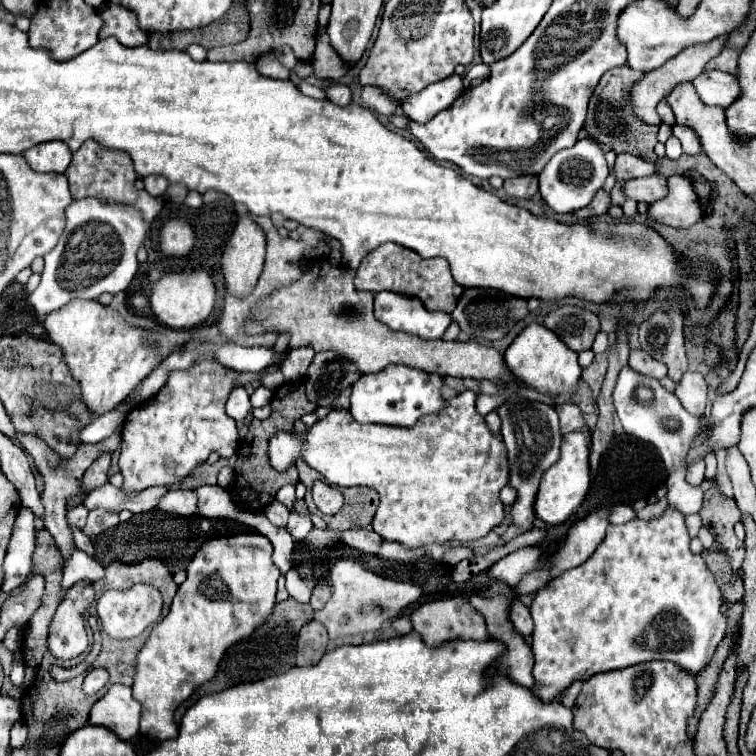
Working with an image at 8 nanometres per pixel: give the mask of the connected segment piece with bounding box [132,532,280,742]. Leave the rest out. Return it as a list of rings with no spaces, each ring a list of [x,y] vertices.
[[[236,534],[230,538],[216,538],[204,542],[190,564],[186,566],[186,580],[180,584],[178,594],[170,606],[170,612],[152,628],[150,638],[138,654],[134,676],[134,698],[142,704],[140,732],[148,738],[168,740],[178,736],[174,722],[174,710],[184,702],[198,686],[212,680],[224,652],[238,640],[250,636],[274,610],[278,568],[272,562],[272,544],[262,534]]]

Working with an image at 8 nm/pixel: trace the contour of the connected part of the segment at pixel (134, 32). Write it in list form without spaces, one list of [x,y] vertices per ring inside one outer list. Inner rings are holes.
[[[104,2],[98,8],[98,14],[104,22],[98,34],[100,38],[116,36],[124,46],[142,46],[148,42],[148,34],[138,26],[138,18],[132,10]]]

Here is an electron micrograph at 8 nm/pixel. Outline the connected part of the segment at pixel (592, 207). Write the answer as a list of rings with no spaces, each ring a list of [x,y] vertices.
[[[600,188],[598,194],[594,196],[594,200],[592,200],[586,208],[582,208],[582,210],[578,210],[578,212],[574,212],[574,214],[576,214],[576,218],[586,220],[586,218],[600,216],[600,214],[608,212],[608,208],[610,208],[610,194],[608,194],[604,188]]]

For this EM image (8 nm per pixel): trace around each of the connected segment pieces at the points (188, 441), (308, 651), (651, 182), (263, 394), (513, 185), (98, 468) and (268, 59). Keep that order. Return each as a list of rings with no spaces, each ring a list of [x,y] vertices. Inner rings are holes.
[[[214,358],[196,362],[188,370],[172,370],[162,390],[154,394],[150,400],[146,400],[144,404],[136,406],[126,416],[126,422],[122,428],[124,442],[120,450],[120,472],[124,476],[122,492],[138,494],[150,486],[172,486],[180,482],[184,476],[188,476],[192,468],[206,462],[212,450],[216,450],[224,458],[236,454],[238,450],[236,422],[224,412],[224,404],[232,388],[236,388],[236,378],[238,378],[238,372],[220,366]]]
[[[308,622],[302,626],[298,632],[298,642],[296,642],[296,666],[312,666],[316,664],[328,644],[328,632],[320,622]]]
[[[654,174],[648,178],[634,178],[626,182],[624,190],[626,190],[626,196],[636,198],[640,204],[652,204],[658,198],[666,196],[666,178],[660,174]]]
[[[258,386],[256,390],[254,390],[254,394],[250,396],[250,400],[252,400],[252,406],[254,408],[260,408],[260,406],[264,406],[264,404],[268,404],[270,402],[270,398],[272,398],[272,390],[268,390],[266,386]]]
[[[524,174],[520,178],[508,178],[504,182],[504,190],[512,198],[530,198],[538,192],[538,176]]]
[[[104,454],[104,456],[100,456],[86,470],[82,478],[82,493],[88,494],[108,482],[108,466],[110,466],[110,460],[112,460],[112,456],[110,454]]]
[[[266,54],[256,62],[256,70],[262,76],[270,76],[270,78],[280,78],[280,80],[288,80],[290,78],[290,70],[274,56],[274,54]]]

